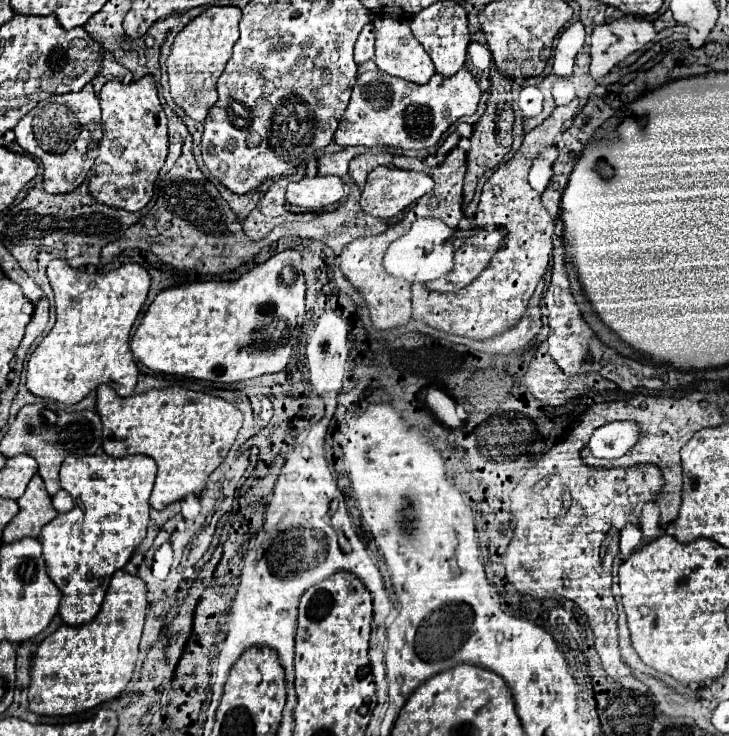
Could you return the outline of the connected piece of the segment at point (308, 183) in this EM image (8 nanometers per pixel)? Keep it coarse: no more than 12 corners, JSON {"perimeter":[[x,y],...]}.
{"perimeter":[[338,176],[288,184],[294,206],[322,208],[344,198]]}

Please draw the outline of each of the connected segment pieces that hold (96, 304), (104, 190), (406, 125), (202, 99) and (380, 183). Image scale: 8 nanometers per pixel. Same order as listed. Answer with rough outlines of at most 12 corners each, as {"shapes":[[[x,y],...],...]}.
{"shapes":[[[48,264],[56,324],[28,360],[34,396],[100,384],[130,396],[138,264],[74,276]],[[152,76],[100,92],[90,192],[142,210],[168,154]],[[466,66],[424,86],[364,72],[340,146],[430,148],[476,112]],[[212,6],[174,40],[170,92],[196,122],[238,40],[242,12]],[[378,166],[360,204],[370,216],[392,218],[430,194],[424,172]]]}

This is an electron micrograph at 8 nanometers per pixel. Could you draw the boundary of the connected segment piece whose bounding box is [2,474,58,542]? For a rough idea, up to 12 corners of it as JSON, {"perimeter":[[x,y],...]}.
{"perimeter":[[38,474],[4,528],[4,542],[38,538],[58,514]]}

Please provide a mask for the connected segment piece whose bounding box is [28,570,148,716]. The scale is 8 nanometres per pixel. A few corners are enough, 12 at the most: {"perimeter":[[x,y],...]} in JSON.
{"perimeter":[[116,570],[96,618],[36,650],[30,710],[118,698],[138,658],[146,584]]}

